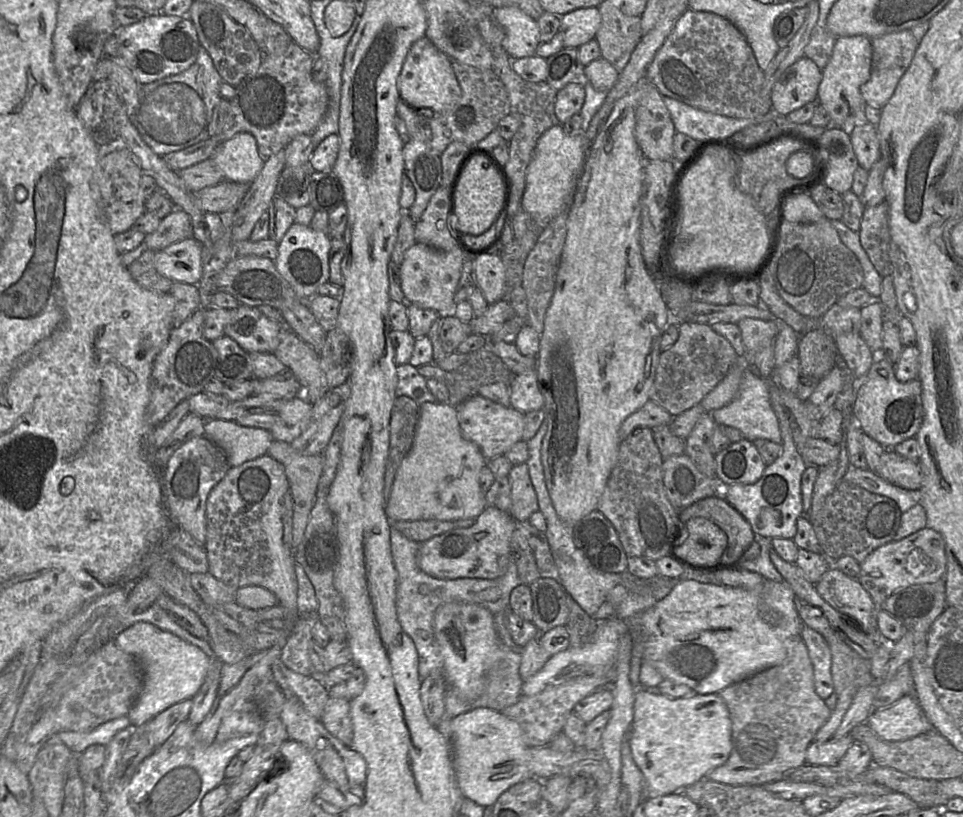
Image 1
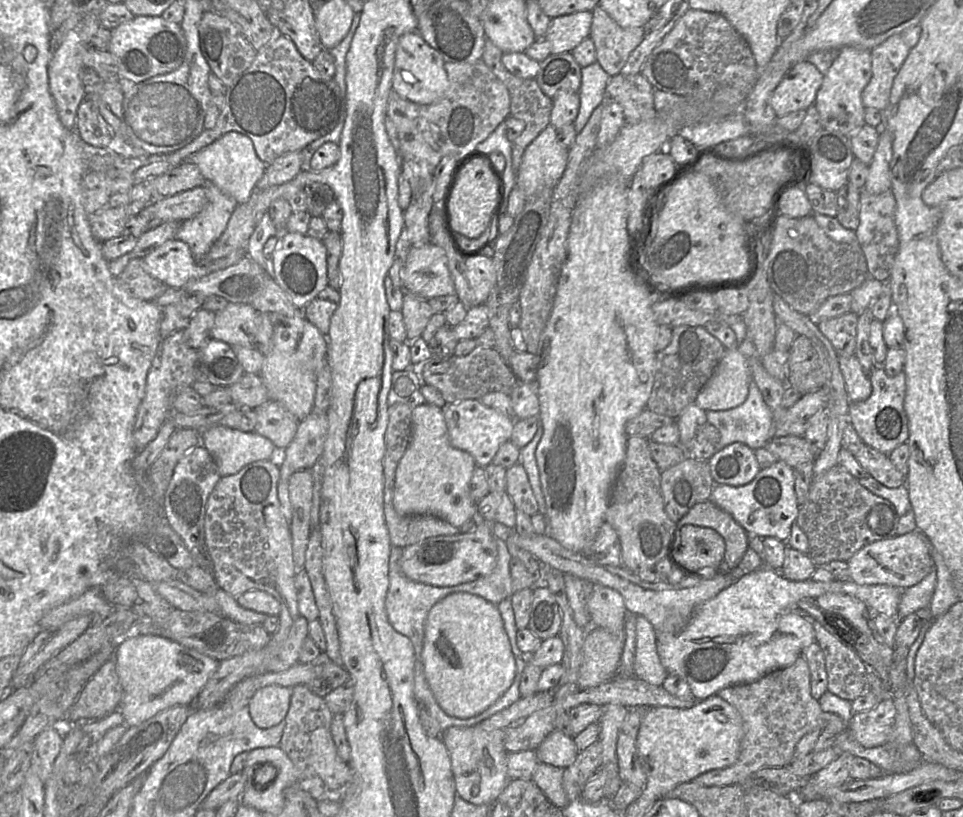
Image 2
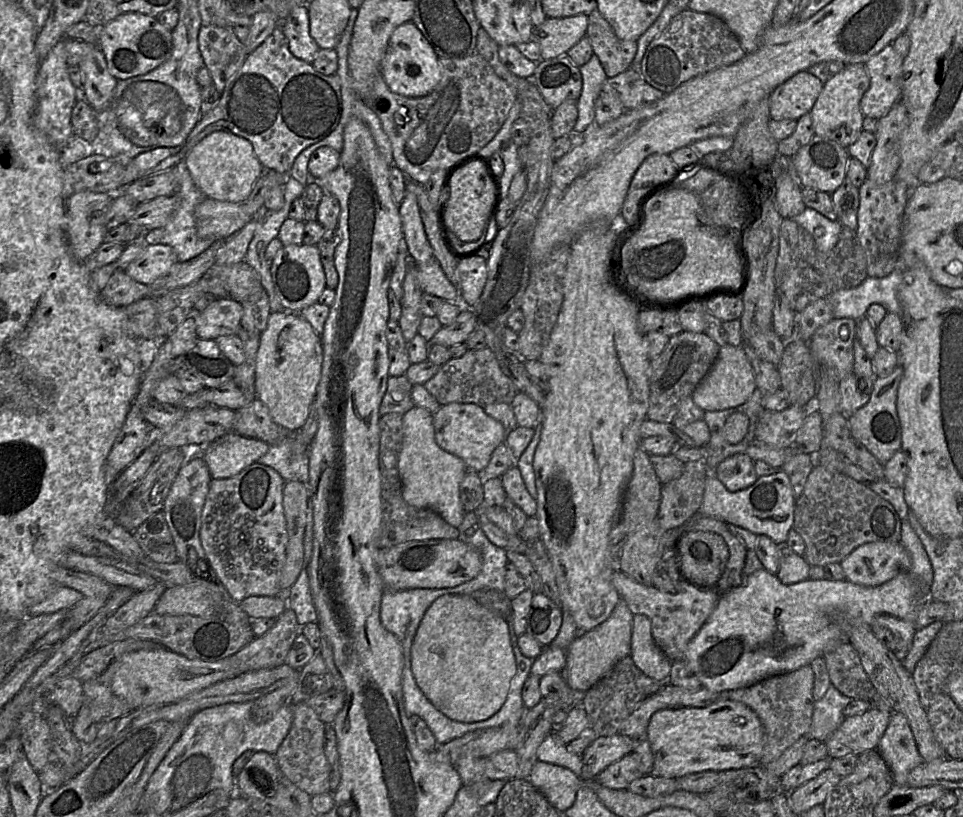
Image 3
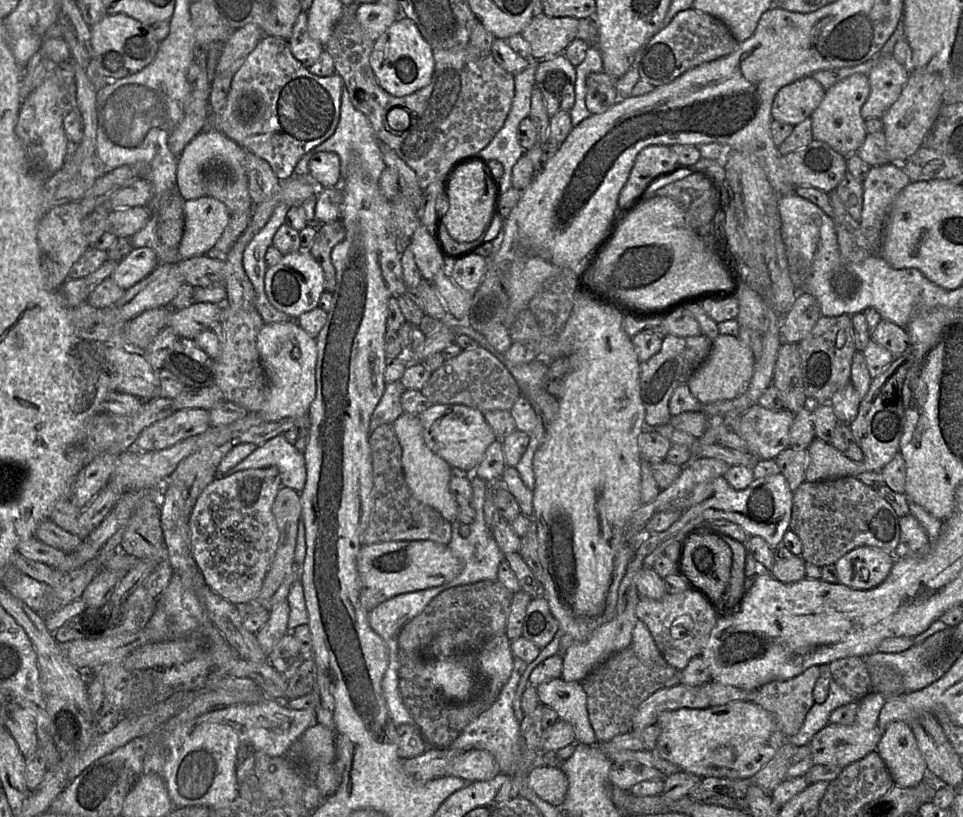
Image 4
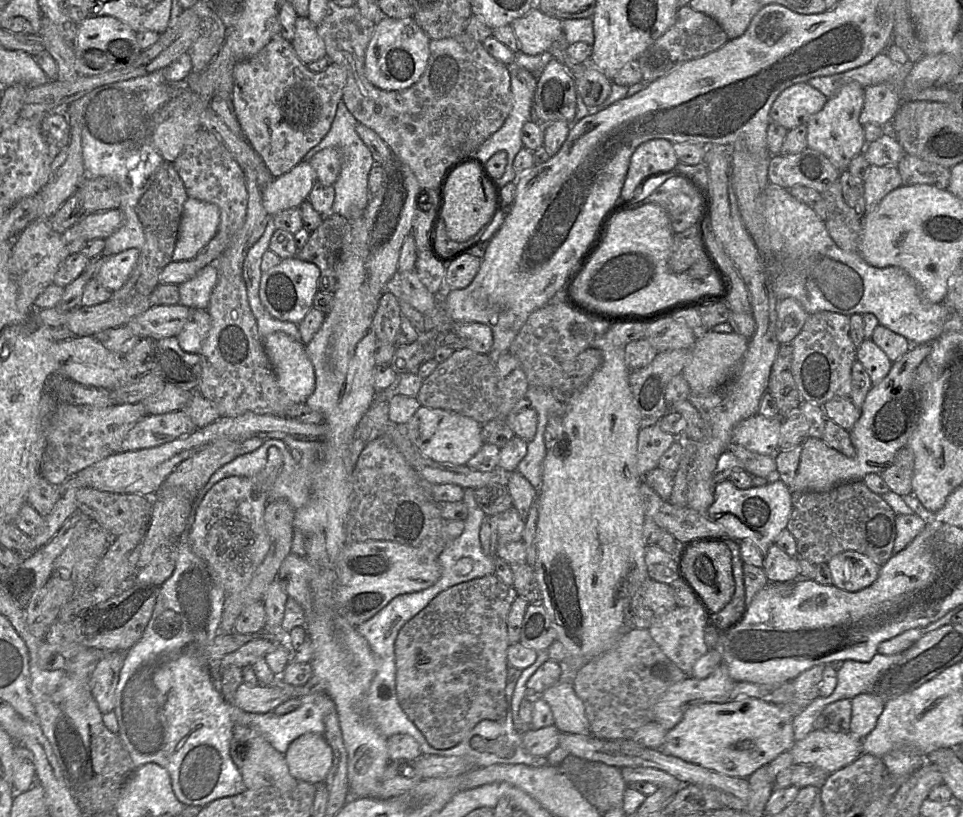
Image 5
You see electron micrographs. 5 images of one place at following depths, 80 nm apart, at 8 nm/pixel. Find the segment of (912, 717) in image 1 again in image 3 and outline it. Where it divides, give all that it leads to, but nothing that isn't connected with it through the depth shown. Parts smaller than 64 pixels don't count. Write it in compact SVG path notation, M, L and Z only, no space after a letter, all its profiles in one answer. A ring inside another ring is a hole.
M873 706L861 714L847 717L824 741L827 756L832 759L846 755L860 755L877 745L888 727L892 710Z

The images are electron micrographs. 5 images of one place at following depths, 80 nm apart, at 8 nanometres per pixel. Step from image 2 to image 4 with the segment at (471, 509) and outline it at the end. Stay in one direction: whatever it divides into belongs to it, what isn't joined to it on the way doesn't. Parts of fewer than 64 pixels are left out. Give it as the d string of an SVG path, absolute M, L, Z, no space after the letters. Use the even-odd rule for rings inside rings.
M404 413L392 424L402 449L403 471L410 491L416 499L437 510L448 522L456 521L459 506L449 489L454 470L425 444L423 426L418 414Z

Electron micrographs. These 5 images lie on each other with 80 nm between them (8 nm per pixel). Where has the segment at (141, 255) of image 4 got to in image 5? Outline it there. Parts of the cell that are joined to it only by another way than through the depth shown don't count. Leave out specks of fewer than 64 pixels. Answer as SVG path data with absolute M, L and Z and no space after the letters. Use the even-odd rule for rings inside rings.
M129 249L107 256L93 279L111 291L120 289L132 273L139 254L139 249Z

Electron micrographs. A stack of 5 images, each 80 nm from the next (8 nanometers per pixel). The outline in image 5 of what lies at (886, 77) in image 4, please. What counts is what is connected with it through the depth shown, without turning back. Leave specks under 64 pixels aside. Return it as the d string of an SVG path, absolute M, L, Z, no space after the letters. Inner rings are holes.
M881 83L869 86L865 88L864 105L859 121L863 126L868 123L887 125L901 102L900 93L893 85Z

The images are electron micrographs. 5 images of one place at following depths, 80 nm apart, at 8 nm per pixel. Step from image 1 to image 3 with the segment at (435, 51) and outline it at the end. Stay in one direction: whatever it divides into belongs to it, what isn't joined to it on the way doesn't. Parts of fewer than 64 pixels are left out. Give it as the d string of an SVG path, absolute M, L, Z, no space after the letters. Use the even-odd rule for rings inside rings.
M408 21L393 31L380 65L380 73L392 92L407 97L422 97L429 94L440 81L439 60L421 31L412 21Z

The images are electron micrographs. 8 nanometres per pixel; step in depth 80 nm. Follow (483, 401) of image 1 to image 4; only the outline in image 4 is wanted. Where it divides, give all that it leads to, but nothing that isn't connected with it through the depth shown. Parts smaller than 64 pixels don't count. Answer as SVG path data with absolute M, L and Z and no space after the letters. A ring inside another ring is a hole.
M432 405L418 414L423 426L423 437L427 447L444 459L453 469L461 469L474 474L476 467L483 460L490 444L496 441L492 428L484 414L465 405Z

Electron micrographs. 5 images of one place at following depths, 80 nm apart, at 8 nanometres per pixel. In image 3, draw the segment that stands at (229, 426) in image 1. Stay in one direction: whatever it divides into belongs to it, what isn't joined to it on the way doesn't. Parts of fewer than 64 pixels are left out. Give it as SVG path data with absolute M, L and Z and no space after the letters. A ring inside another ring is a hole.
M228 432L203 447L203 457L212 479L227 479L256 463L270 445L262 440Z

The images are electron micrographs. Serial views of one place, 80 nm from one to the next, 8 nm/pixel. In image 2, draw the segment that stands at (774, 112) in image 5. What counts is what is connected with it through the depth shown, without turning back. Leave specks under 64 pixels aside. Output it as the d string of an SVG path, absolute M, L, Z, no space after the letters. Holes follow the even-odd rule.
M807 59L793 65L772 94L771 104L776 116L811 107L823 79L824 75Z

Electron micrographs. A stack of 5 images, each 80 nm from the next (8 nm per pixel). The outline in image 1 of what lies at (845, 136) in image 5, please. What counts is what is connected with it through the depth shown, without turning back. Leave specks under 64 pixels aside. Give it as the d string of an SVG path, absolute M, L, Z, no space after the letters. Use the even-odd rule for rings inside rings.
M864 36L837 37L831 58L823 69L823 79L818 88L818 101L830 116L831 126L845 130L849 135L860 121L865 120L866 103L861 86L867 82L872 66L872 39Z

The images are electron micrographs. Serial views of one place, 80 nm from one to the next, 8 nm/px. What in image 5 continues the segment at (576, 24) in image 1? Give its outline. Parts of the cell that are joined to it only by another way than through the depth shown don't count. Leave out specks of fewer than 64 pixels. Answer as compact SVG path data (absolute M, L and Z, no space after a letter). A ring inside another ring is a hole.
M536 6L515 19L511 27L517 37L519 51L528 55L547 52L563 32L560 19L544 14Z

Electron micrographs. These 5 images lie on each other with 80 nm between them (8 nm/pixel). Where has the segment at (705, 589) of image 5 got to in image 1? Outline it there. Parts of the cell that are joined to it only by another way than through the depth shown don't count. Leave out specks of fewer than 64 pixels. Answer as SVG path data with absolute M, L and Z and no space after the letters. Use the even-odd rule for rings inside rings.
M695 517L689 519L678 532L684 537L673 554L692 566L718 564L728 545L726 533L712 521Z

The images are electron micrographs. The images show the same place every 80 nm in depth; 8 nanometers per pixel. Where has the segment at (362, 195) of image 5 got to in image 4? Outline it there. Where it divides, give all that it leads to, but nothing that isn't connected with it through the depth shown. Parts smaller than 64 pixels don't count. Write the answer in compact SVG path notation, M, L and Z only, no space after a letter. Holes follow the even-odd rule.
M343 85L342 88L340 118L334 133L324 142L312 148L300 158L300 160L294 168L292 176L309 176L309 161L315 153L321 151L332 151L337 153L337 155L340 157L340 173L342 181L346 176L348 164L354 157L358 157L367 177L369 177L375 182L378 181L378 178L380 177L383 170L387 168L382 157L380 142L368 118L353 106L349 98L347 87L345 85Z

